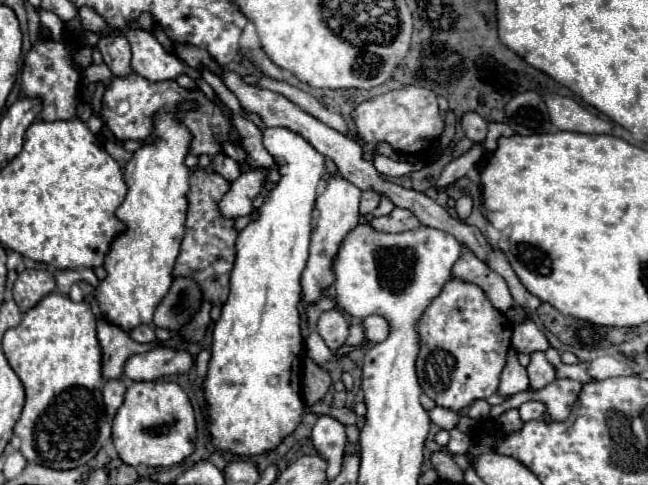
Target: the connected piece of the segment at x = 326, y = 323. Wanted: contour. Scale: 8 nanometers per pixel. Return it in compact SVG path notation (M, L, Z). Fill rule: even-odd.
M337 309L323 311L317 321L317 333L323 337L327 347L335 351L345 343L347 335L349 335L349 323Z

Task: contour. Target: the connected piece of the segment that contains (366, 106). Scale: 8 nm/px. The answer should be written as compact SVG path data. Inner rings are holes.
M405 87L365 101L353 111L353 119L357 133L361 135L359 143L363 151L371 153L375 143L387 141L395 151L403 151L403 155L423 155L419 151L425 151L429 145L433 145L443 131L443 117L437 109L437 97L433 91L421 87Z

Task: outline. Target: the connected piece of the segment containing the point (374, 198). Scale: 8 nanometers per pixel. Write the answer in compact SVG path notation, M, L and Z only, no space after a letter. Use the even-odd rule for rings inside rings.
M363 191L361 195L361 209L359 213L361 215L369 215L375 211L375 207L381 203L381 195L375 193L375 191Z

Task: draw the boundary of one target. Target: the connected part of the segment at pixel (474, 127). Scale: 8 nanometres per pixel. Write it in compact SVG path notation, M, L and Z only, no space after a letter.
M467 111L461 119L461 127L465 131L465 135L471 139L471 141L483 141L485 139L485 133L487 133L487 123L481 115L473 113L473 111Z

